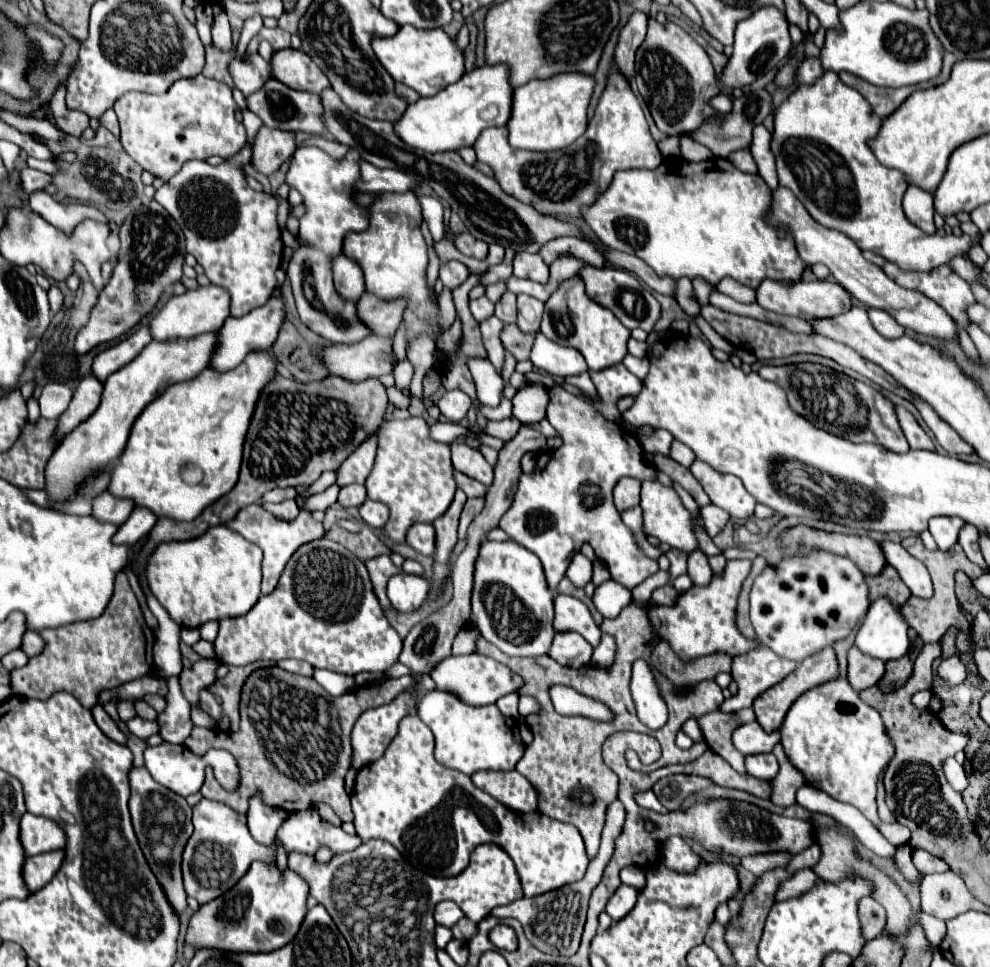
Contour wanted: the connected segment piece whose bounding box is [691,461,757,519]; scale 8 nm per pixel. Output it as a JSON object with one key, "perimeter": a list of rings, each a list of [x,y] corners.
{"perimeter":[[[699,461],[691,465],[691,473],[703,485],[713,505],[725,509],[731,517],[737,517],[737,519],[753,517],[753,509],[757,501],[751,495],[747,495],[739,479],[735,479],[733,475],[717,475],[715,471],[711,471],[711,467]]]}

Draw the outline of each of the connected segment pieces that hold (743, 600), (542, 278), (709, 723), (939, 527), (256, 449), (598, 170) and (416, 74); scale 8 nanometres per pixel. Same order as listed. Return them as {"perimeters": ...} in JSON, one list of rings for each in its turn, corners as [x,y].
{"perimeters":[[[[746,580],[743,582],[740,594],[738,596],[737,609],[736,609],[736,624],[737,629],[745,635],[745,637],[755,637],[753,633],[753,627],[751,627],[751,621],[749,616],[749,595],[753,583],[749,583]]],[[[517,253],[513,259],[513,275],[519,279],[547,283],[549,265],[541,259],[539,253]]],[[[713,711],[713,713],[707,713],[705,717],[701,717],[699,723],[703,727],[703,735],[705,735],[707,745],[715,753],[719,753],[727,763],[731,763],[731,767],[735,767],[735,771],[745,773],[743,757],[741,757],[741,753],[735,749],[735,745],[731,741],[733,731],[741,725],[739,717],[735,713]]],[[[933,517],[929,521],[929,531],[937,541],[939,549],[951,549],[957,543],[957,535],[963,523],[965,521],[959,517]]],[[[275,375],[275,379],[263,389],[251,419],[237,485],[219,501],[209,505],[195,521],[175,521],[161,517],[151,529],[147,545],[139,553],[139,563],[147,561],[147,555],[151,555],[153,549],[163,541],[193,539],[203,535],[209,527],[229,523],[243,507],[257,503],[269,489],[311,485],[321,477],[321,473],[337,471],[365,439],[377,433],[387,405],[387,389],[379,379],[373,377],[353,383],[329,375],[319,383],[299,383]]],[[[615,65],[611,69],[607,89],[595,109],[595,117],[589,121],[583,137],[579,137],[571,147],[551,153],[519,151],[509,145],[507,135],[507,127],[485,129],[473,145],[477,159],[495,171],[495,179],[503,191],[551,217],[567,215],[583,219],[581,209],[595,203],[619,169],[655,169],[663,161],[657,143],[649,133],[645,113],[627,79],[619,79],[619,75],[615,75]]],[[[401,27],[395,37],[373,39],[373,51],[397,83],[411,87],[421,97],[431,97],[439,93],[447,85],[459,81],[465,73],[463,49],[459,49],[457,43],[443,29],[415,31],[413,27]]]]}

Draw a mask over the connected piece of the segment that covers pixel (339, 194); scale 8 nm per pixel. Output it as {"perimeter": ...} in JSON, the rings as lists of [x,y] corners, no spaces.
{"perimeter":[[[299,147],[293,155],[293,159],[291,159],[291,169],[287,173],[287,185],[295,187],[303,195],[303,205],[307,207],[307,213],[301,217],[299,235],[301,235],[301,239],[305,239],[309,243],[309,247],[297,249],[291,257],[289,267],[287,267],[287,277],[289,277],[291,287],[293,287],[293,297],[295,297],[299,317],[311,331],[321,335],[323,339],[327,339],[331,343],[345,343],[345,345],[347,343],[359,343],[361,339],[371,335],[371,329],[357,315],[357,303],[355,301],[343,301],[337,295],[337,291],[331,283],[331,255],[341,253],[343,237],[349,231],[365,231],[367,229],[367,215],[369,215],[367,207],[361,207],[353,201],[353,183],[359,179],[357,161],[360,161],[360,159],[359,151],[353,148],[347,152],[341,161],[335,161],[333,157],[329,157],[319,147]]]}

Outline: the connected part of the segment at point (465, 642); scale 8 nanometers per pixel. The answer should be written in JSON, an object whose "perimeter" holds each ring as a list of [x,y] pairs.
{"perimeter":[[[465,627],[463,631],[459,631],[459,635],[455,637],[455,643],[453,643],[453,655],[473,653],[477,649],[479,637],[481,637],[481,633],[477,627]]]}

